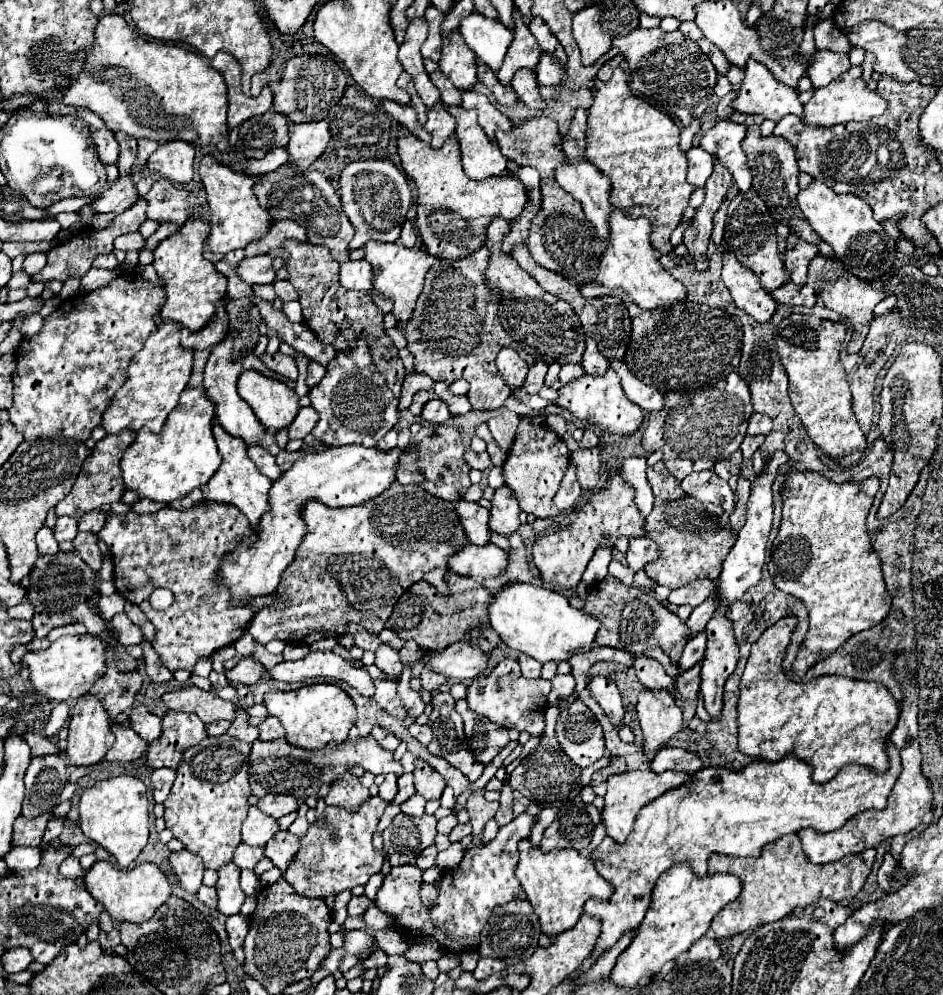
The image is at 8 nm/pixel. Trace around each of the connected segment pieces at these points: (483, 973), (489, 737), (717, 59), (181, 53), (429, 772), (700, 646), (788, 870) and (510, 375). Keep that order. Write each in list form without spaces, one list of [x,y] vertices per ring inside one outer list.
[[[480,957],[478,967],[472,971],[472,975],[474,975],[476,979],[486,979],[486,977],[490,977],[492,973],[502,971],[502,969],[504,969],[502,961],[498,961],[498,959],[484,959],[484,957]]]
[[[456,701],[456,711],[464,719],[464,733],[466,733],[466,745],[480,761],[482,765],[488,765],[508,743],[508,729],[498,727],[498,723],[474,713],[468,703]]]
[[[704,37],[698,41],[698,45],[700,45],[700,49],[712,59],[712,63],[714,63],[714,67],[716,67],[716,71],[720,71],[722,75],[726,73],[726,69],[728,69],[728,61],[726,61],[726,57],[724,57],[724,53],[714,45],[714,43],[710,43],[710,41],[706,41]]]
[[[110,13],[104,15],[96,25],[96,41],[86,55],[86,63],[82,75],[72,81],[70,89],[66,91],[66,105],[72,107],[86,107],[96,113],[110,131],[126,133],[134,139],[146,137],[158,143],[174,141],[174,139],[188,139],[194,145],[214,145],[218,151],[228,153],[228,125],[226,125],[226,83],[218,71],[210,67],[210,63],[190,49],[182,49],[168,43],[154,43],[146,41],[138,35],[136,27],[130,27],[124,17]]]
[[[416,759],[414,761],[414,787],[416,787],[416,793],[420,793],[424,799],[440,799],[442,795],[442,789],[444,789],[444,779],[440,777],[440,773],[436,773],[426,761],[422,759]]]
[[[706,633],[694,635],[694,637],[686,643],[686,647],[684,647],[684,653],[682,653],[682,659],[680,659],[676,671],[682,673],[682,671],[694,667],[696,663],[700,663],[702,657],[704,657],[704,649],[706,649]]]
[[[784,835],[782,839],[766,845],[760,857],[728,857],[714,853],[708,859],[708,875],[714,873],[730,873],[742,881],[740,895],[728,903],[714,919],[712,919],[712,933],[716,939],[732,939],[748,929],[754,929],[764,923],[772,923],[788,915],[794,907],[812,905],[818,899],[832,899],[836,903],[850,901],[862,889],[876,851],[866,849],[846,861],[826,863],[826,865],[812,865],[804,859],[802,847],[798,845],[796,835]]]
[[[510,347],[502,349],[496,357],[496,367],[500,371],[500,375],[504,377],[504,381],[514,389],[514,387],[520,387],[524,383],[524,377],[526,377],[526,363],[518,357],[518,353]]]

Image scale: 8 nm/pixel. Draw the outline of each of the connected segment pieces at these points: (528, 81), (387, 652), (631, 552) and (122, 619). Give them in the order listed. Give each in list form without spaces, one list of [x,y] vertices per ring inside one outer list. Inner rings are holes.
[[[518,69],[510,81],[510,87],[516,91],[518,99],[530,109],[544,109],[546,103],[538,93],[538,81],[534,81],[530,69]]]
[[[380,643],[380,647],[376,649],[376,667],[380,667],[384,673],[392,675],[394,679],[400,679],[400,659],[398,659],[398,651],[392,649],[386,643]]]
[[[630,537],[626,551],[626,563],[632,571],[640,571],[650,559],[658,557],[658,545],[646,537]]]
[[[124,613],[114,615],[110,619],[110,625],[114,627],[120,645],[134,645],[134,643],[142,641],[142,631],[138,631],[138,627]]]

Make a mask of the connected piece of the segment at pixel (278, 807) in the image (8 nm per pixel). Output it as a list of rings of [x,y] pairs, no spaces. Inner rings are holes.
[[[264,795],[264,797],[258,799],[256,807],[262,813],[266,813],[274,819],[280,819],[282,815],[288,815],[290,811],[298,811],[298,803],[290,795]]]

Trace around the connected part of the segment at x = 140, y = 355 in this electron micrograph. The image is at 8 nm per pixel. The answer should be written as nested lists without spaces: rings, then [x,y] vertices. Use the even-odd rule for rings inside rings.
[[[164,323],[146,341],[146,345],[132,357],[128,367],[128,379],[118,387],[102,413],[102,427],[106,433],[118,433],[122,429],[140,431],[148,427],[158,433],[166,421],[166,415],[178,405],[178,397],[184,391],[192,371],[192,351],[180,347],[180,325]]]

